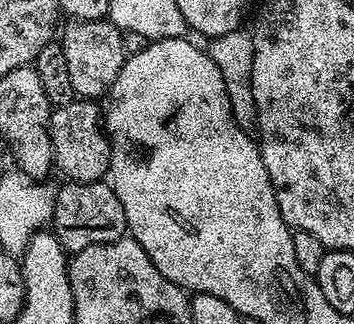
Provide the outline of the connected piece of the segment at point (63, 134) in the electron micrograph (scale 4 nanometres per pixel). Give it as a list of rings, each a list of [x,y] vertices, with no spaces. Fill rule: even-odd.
[[[75,98],[71,104],[59,104],[50,113],[48,139],[52,161],[75,184],[101,181],[110,171],[110,137],[104,127],[104,112],[90,98]]]

